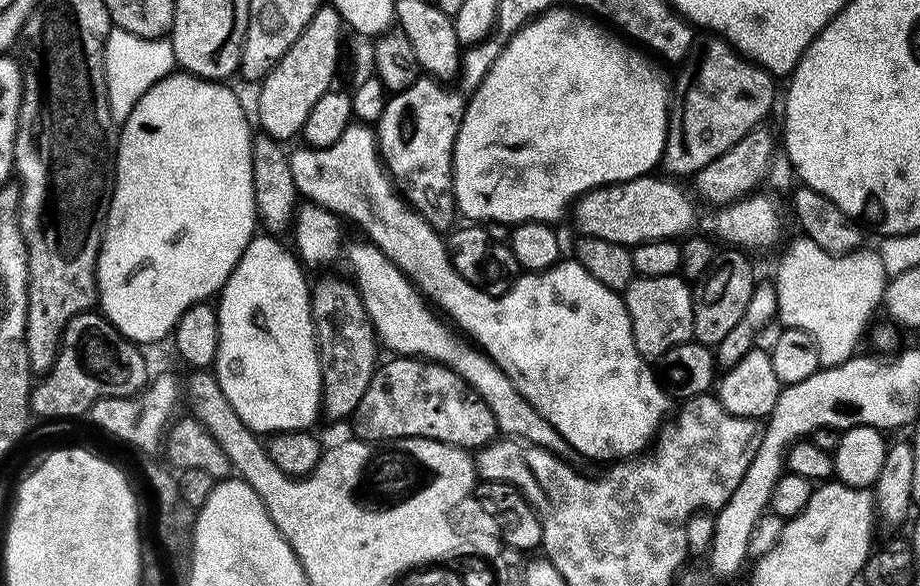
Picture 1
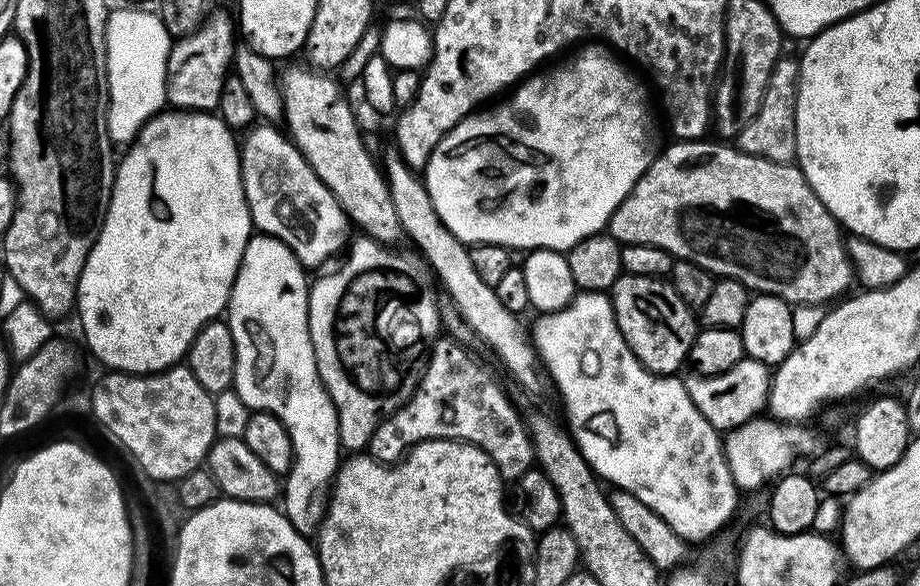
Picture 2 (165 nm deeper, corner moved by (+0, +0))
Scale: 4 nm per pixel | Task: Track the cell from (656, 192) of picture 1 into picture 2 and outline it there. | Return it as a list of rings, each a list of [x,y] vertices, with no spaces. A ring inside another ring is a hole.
[[[705,138],[702,140],[676,140],[672,142],[672,145],[669,146],[668,149],[665,150],[664,153],[657,155],[651,166],[644,171],[642,174],[642,178],[638,178],[638,182],[635,186],[630,190],[630,194],[626,199],[621,202],[618,206],[618,210],[614,210],[614,214],[608,219],[608,226],[606,229],[607,235],[612,236],[617,242],[621,244],[621,246],[626,244],[645,244],[646,246],[658,246],[662,250],[666,250],[669,254],[672,255],[676,260],[689,260],[690,262],[694,262],[698,266],[702,266],[708,272],[711,272],[713,276],[717,278],[727,278],[730,280],[737,280],[738,282],[742,282],[748,289],[750,289],[753,293],[763,294],[765,296],[777,296],[778,298],[782,298],[787,304],[791,304],[793,306],[797,305],[827,305],[827,300],[832,300],[831,302],[836,302],[844,296],[843,292],[847,290],[848,287],[851,286],[852,282],[854,284],[854,267],[852,264],[851,258],[848,256],[848,250],[846,246],[845,237],[840,237],[840,232],[842,233],[841,225],[837,222],[834,217],[830,214],[830,210],[826,210],[826,206],[823,202],[818,198],[818,194],[814,194],[814,190],[808,184],[808,179],[804,176],[804,173],[800,171],[799,167],[795,163],[790,164],[779,164],[778,162],[770,162],[764,156],[751,156],[750,154],[746,154],[745,152],[740,151],[739,148],[733,146],[728,142],[720,142],[724,144],[711,144],[711,139]]]

